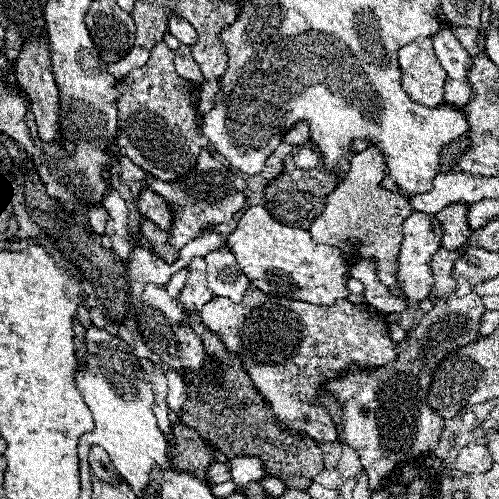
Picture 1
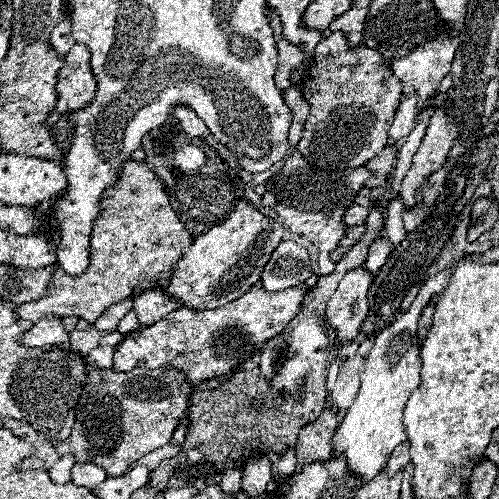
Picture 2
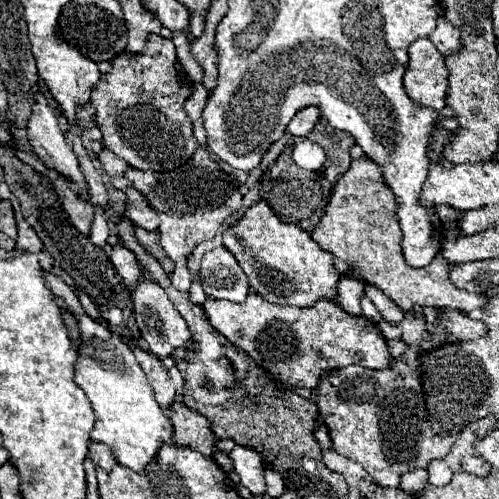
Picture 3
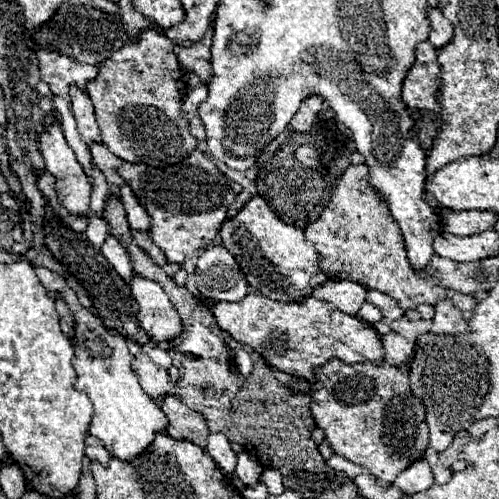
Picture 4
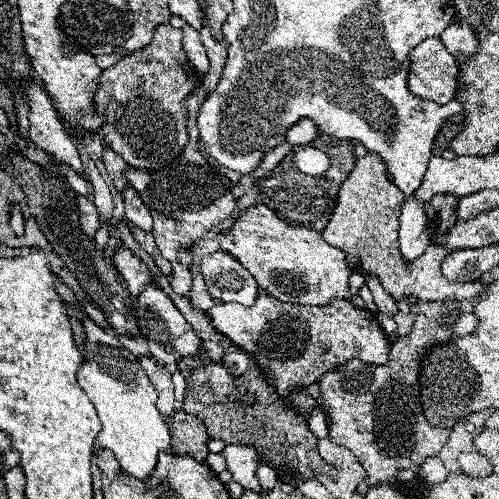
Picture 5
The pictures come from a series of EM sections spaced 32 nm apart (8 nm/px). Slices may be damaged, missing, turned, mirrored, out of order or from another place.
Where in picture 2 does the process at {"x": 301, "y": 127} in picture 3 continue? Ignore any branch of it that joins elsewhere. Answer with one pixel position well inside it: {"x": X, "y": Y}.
{"x": 192, "y": 126}

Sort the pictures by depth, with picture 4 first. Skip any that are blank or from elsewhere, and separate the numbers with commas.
4, 2, 3, 5, 1

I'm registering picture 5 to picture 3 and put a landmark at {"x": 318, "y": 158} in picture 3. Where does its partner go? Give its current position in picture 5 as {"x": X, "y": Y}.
{"x": 323, "y": 163}

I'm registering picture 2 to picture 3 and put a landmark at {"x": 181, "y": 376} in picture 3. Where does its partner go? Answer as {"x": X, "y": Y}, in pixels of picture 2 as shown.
{"x": 327, "y": 375}

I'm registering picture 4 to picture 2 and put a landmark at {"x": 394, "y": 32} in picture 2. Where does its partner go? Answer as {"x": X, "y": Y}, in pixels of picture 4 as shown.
{"x": 96, "y": 36}

